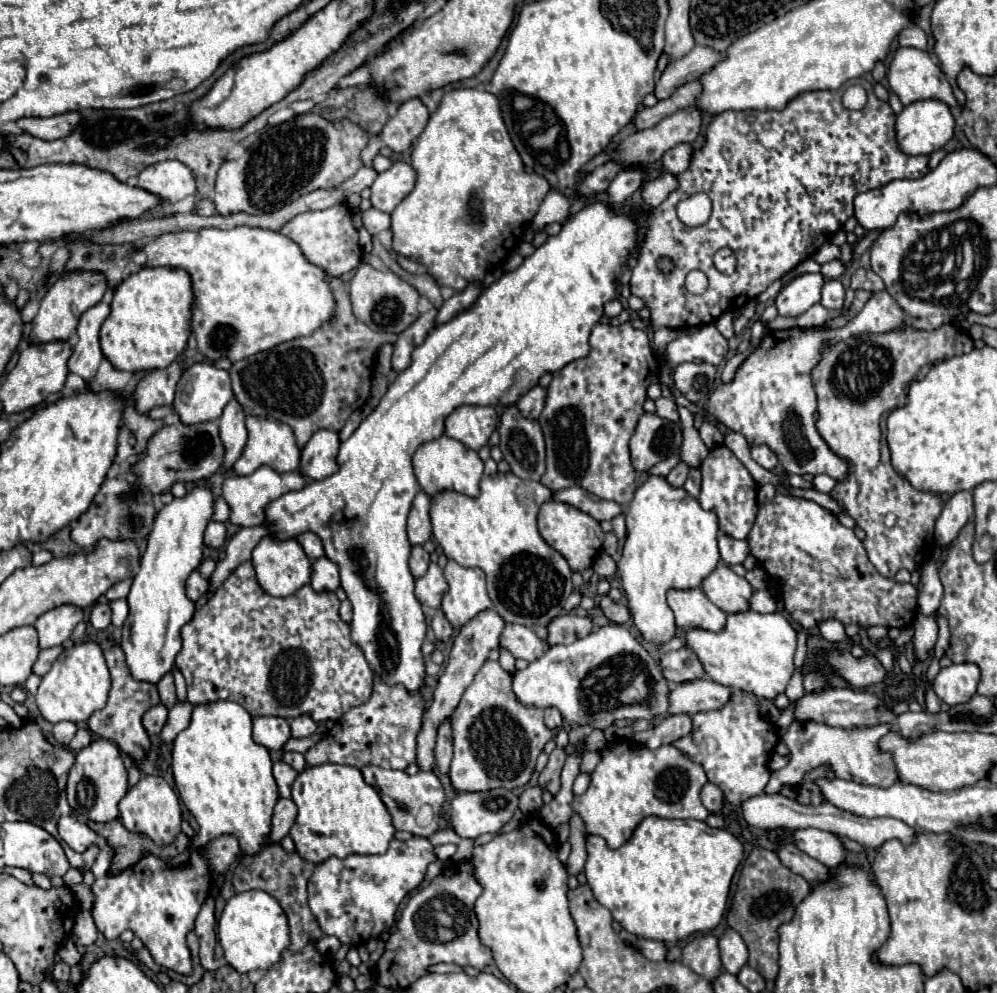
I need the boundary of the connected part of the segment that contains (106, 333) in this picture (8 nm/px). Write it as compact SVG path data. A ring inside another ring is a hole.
M141 268L139 272L127 276L115 290L111 302L111 314L101 326L101 352L117 370L127 372L141 372L141 370L157 370L167 368L187 346L187 338L191 334L189 320L191 320L191 306L193 306L193 290L189 274L181 268Z

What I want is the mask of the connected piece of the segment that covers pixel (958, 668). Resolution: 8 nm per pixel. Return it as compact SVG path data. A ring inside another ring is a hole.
M951 664L941 668L933 680L935 694L947 702L949 706L965 704L971 696L975 696L979 684L979 668L977 664Z

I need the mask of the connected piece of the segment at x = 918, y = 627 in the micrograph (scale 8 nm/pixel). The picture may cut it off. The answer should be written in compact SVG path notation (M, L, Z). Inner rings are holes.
M919 614L915 618L915 638L913 638L913 650L915 650L915 658L919 662L929 662L929 652L933 650L935 642L937 642L937 622L933 616L923 616Z

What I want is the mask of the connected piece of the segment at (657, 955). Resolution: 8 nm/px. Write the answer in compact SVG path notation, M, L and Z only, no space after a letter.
M639 938L635 942L635 948L649 960L665 960L665 956L667 956L667 946L663 942L657 942L657 940Z

